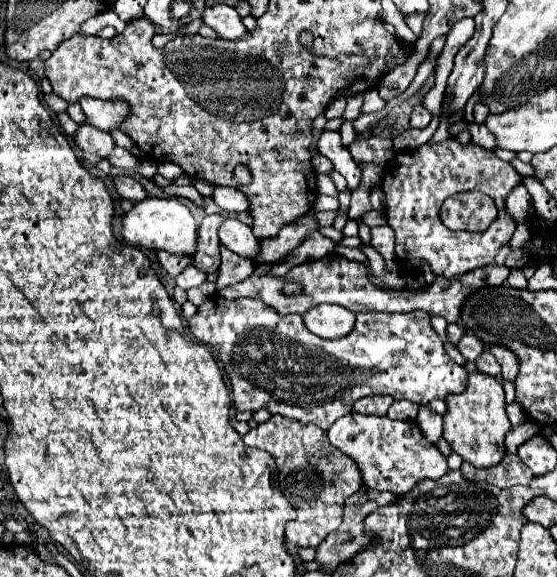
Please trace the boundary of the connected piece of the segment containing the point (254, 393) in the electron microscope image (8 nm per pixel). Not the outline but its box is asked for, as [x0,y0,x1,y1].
[189,298,469,430]

